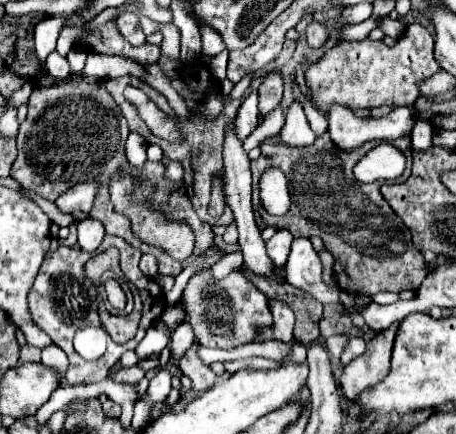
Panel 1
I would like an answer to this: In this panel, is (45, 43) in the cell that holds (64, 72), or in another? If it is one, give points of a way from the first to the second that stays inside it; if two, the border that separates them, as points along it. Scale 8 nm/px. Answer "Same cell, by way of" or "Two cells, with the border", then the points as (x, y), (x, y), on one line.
Two cells, with the border (46, 73), (47, 70), (45, 69), (45, 61), (50, 53), (56, 51)

